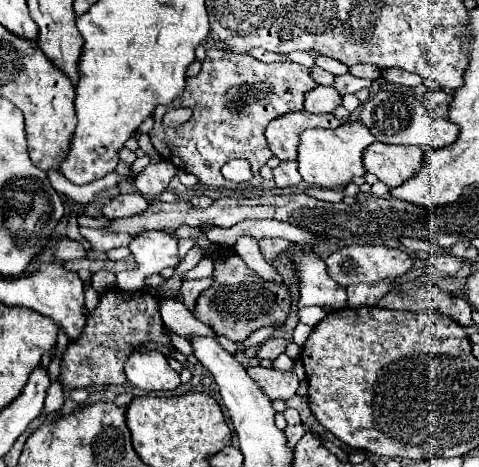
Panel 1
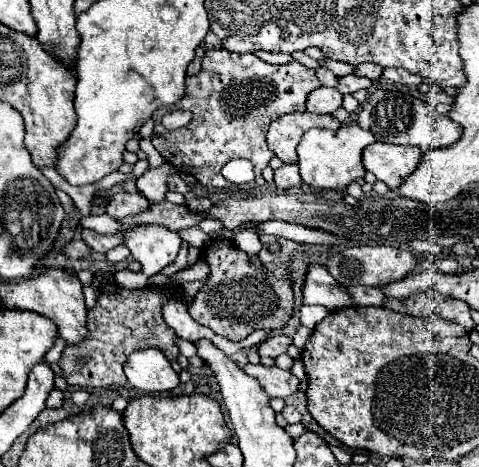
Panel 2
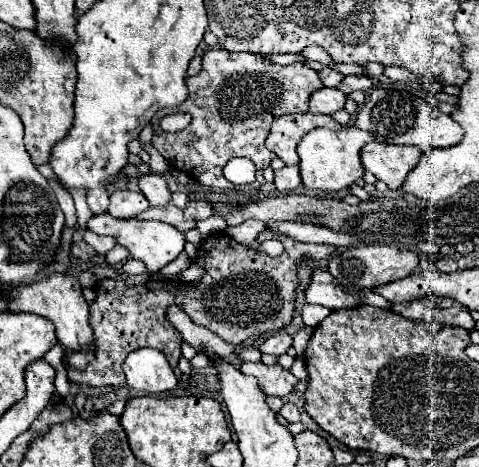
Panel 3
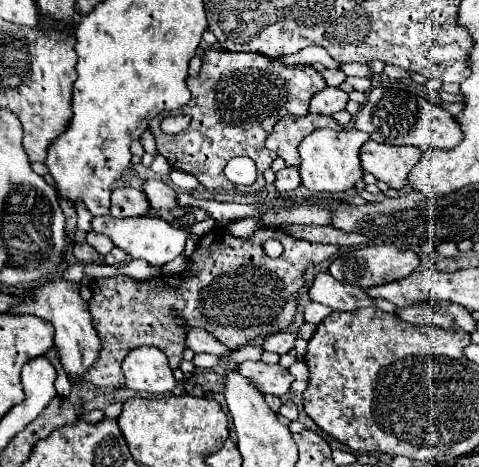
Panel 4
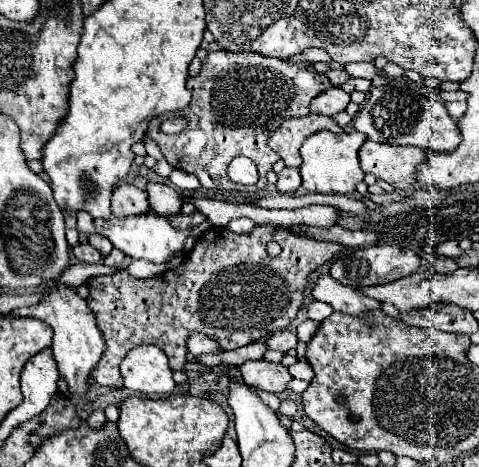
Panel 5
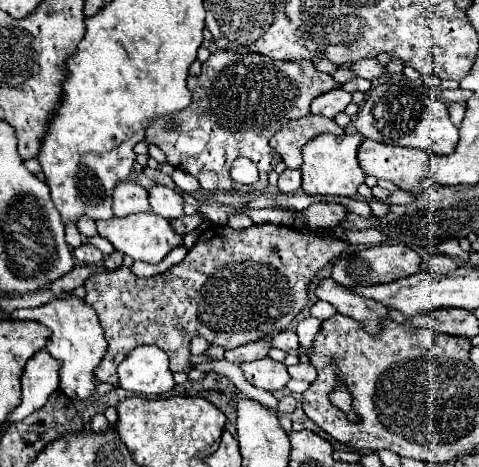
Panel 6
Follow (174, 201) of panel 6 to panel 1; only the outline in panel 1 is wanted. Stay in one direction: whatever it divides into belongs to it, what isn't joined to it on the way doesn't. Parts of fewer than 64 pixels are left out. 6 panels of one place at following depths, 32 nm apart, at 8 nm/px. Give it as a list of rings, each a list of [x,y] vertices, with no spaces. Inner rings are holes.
[[[160,160],[158,164],[148,164],[140,174],[134,178],[134,186],[140,194],[148,198],[156,198],[158,192],[166,190],[172,176],[176,176],[176,166],[168,160]]]

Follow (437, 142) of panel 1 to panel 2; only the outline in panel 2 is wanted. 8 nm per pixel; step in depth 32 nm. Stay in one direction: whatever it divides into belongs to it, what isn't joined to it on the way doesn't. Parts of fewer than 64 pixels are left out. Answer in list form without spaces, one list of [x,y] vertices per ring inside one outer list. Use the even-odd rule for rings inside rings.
[[[386,90],[372,92],[368,96],[368,102],[358,114],[358,124],[362,128],[368,128],[378,142],[420,146],[422,152],[430,152],[434,148],[446,148],[448,144],[454,144],[460,138],[460,126],[456,122],[448,120],[448,116],[436,114],[424,100],[402,92],[386,92]]]

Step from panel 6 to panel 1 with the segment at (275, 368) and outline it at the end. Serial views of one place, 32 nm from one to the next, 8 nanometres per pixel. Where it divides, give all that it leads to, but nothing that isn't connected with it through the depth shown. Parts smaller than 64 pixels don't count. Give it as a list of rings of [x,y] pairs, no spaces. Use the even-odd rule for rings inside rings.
[[[248,366],[246,372],[270,400],[288,400],[298,390],[298,376],[292,370],[280,372],[274,368]]]

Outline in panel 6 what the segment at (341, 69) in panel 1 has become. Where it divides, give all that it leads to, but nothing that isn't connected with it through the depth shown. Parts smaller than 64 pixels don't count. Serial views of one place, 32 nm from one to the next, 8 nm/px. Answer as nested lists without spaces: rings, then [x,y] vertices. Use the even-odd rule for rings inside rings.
[[[360,60],[360,62],[354,62],[354,64],[350,66],[350,72],[352,72],[354,76],[372,80],[372,78],[376,78],[376,76],[386,74],[386,68],[380,66],[376,60]]]

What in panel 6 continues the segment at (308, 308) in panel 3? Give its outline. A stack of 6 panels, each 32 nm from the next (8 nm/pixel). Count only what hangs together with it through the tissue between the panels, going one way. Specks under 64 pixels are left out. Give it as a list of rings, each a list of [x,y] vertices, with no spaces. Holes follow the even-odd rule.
[[[314,302],[312,306],[310,306],[310,316],[312,318],[318,318],[318,320],[326,320],[326,318],[330,318],[332,314],[336,314],[336,308],[332,308],[332,304],[328,304],[328,302]]]

